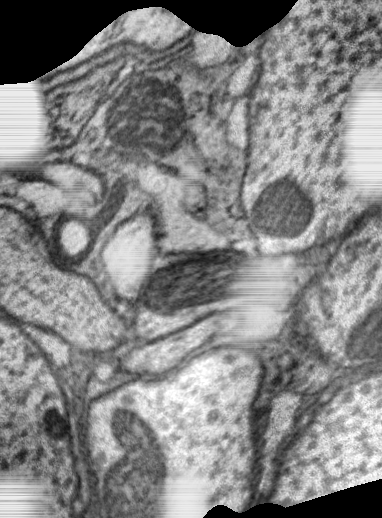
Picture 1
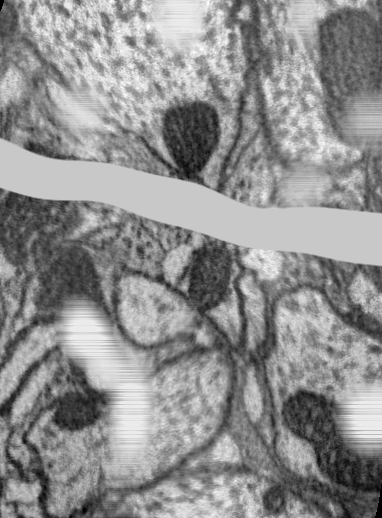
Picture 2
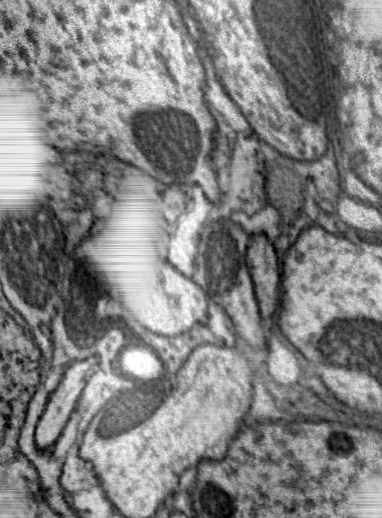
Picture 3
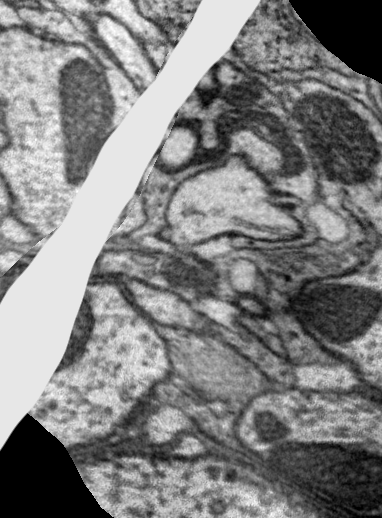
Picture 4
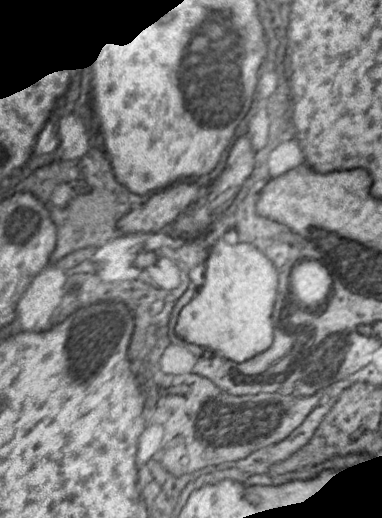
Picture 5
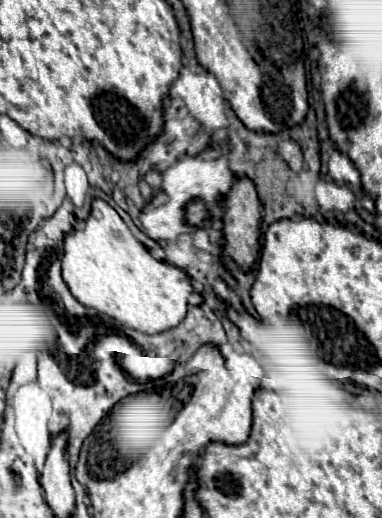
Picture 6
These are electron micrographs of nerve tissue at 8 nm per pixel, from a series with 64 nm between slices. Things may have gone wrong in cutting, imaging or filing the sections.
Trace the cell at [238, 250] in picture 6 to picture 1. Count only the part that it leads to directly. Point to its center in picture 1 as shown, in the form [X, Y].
[160, 357]

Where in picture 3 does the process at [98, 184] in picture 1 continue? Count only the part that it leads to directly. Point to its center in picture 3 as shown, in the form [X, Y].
[62, 403]

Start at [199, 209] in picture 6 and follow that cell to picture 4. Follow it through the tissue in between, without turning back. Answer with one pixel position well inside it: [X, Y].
[250, 305]

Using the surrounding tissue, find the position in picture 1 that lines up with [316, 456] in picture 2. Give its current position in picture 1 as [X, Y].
[116, 464]

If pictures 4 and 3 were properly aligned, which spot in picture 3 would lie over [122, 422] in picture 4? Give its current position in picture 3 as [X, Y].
[381, 241]

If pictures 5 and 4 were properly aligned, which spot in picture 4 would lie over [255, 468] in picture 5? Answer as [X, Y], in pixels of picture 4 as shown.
[369, 83]

